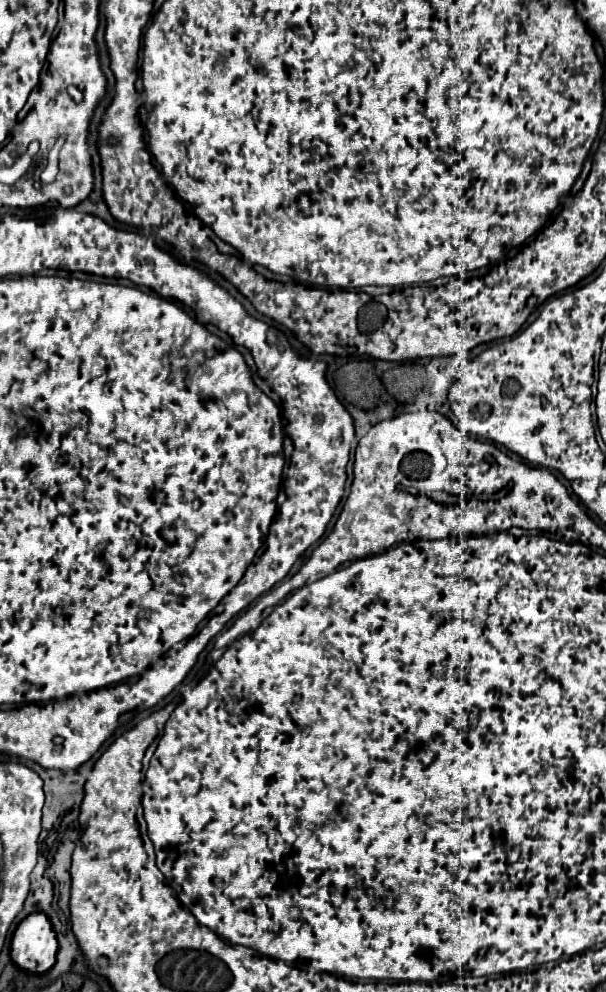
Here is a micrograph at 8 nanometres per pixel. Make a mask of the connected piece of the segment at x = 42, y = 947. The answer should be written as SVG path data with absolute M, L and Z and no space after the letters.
M45 914L25 918L11 940L11 960L19 970L29 974L45 974L55 964L57 938Z

